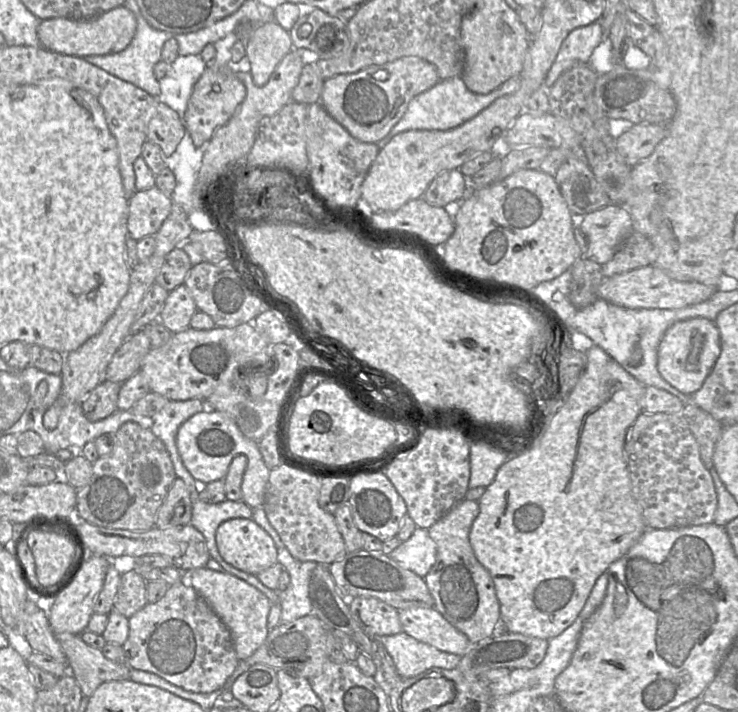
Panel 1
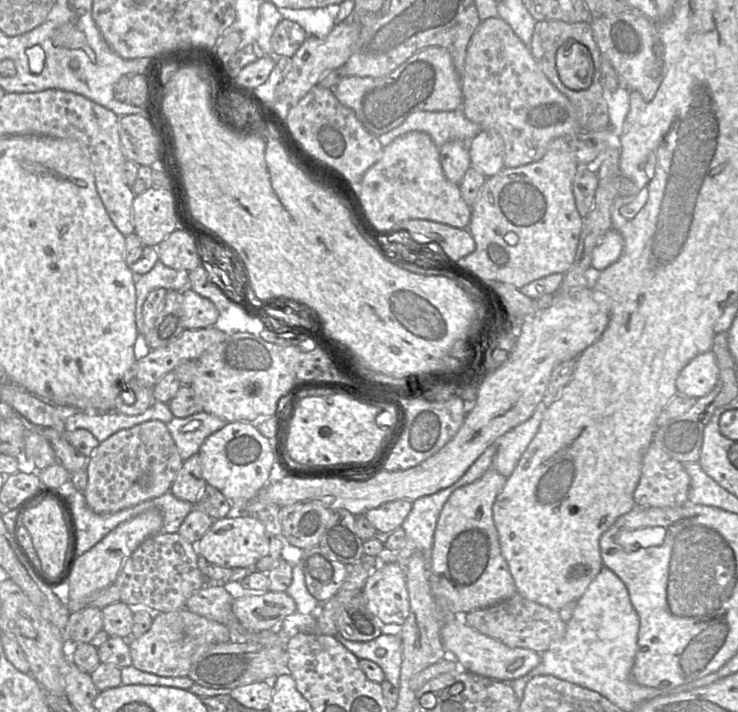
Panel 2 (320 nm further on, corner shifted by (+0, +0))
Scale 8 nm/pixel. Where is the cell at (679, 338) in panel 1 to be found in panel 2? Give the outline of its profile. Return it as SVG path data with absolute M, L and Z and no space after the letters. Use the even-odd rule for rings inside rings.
M712 350L694 357L676 379L677 394L692 398L708 395L719 379L719 367Z

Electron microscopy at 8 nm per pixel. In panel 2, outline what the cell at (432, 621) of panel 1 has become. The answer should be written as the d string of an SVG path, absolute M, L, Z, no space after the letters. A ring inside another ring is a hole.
M462 616L443 624L441 639L446 652L454 658L461 669L495 680L510 682L528 674L541 661L541 654L525 648L509 647L467 625Z

